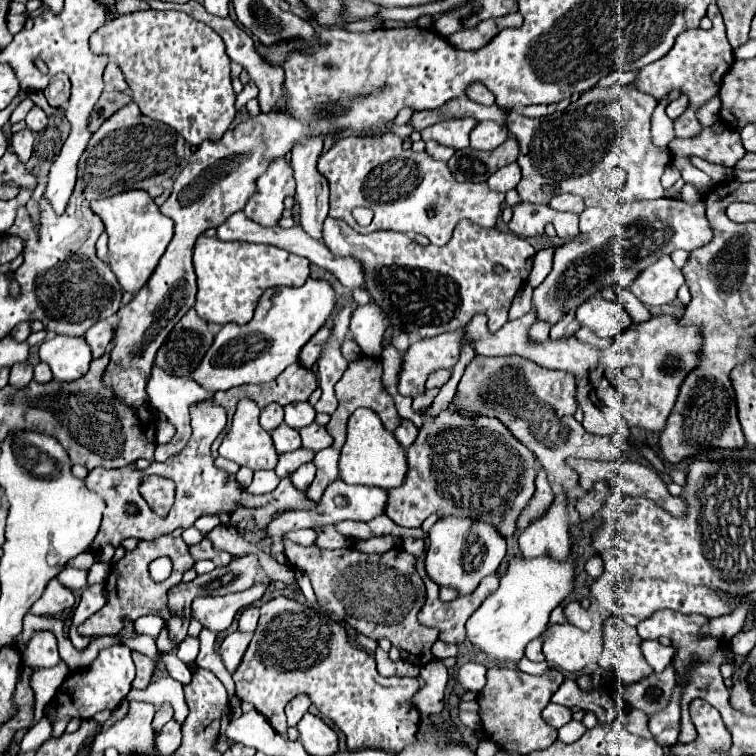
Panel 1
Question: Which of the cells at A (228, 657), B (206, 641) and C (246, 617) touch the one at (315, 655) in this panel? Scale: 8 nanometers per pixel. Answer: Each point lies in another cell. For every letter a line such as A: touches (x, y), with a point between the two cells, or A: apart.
A: touches (243, 654)
B: touches (233, 683)
C: touches (257, 620)

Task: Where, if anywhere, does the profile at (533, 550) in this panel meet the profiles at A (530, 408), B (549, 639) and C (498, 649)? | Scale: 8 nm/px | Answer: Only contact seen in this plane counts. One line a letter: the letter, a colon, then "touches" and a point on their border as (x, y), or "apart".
A: touches (564, 499)
B: apart
C: touches (548, 556)

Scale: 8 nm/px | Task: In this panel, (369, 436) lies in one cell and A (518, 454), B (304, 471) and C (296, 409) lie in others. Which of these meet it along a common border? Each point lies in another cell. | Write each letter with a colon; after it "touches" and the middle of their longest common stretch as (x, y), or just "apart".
A: touches (405, 474)
B: apart
C: apart

